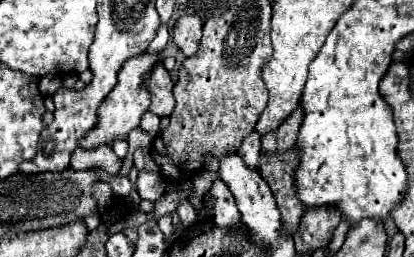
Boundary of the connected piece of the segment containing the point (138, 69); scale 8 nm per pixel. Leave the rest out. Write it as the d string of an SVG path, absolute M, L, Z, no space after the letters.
M143 52L143 54L137 54L137 56L129 58L123 64L123 68L119 70L117 86L111 90L111 94L99 106L99 124L97 124L97 128L93 128L81 140L81 148L91 150L91 148L97 148L101 144L109 144L109 142L113 142L117 138L127 138L129 132L139 126L139 120L141 120L143 112L147 112L147 108L151 104L151 96L149 96L149 90L143 84L143 80L145 80L145 76L149 76L149 72L153 70L153 66L157 62L159 62L159 52L155 52L155 54Z

